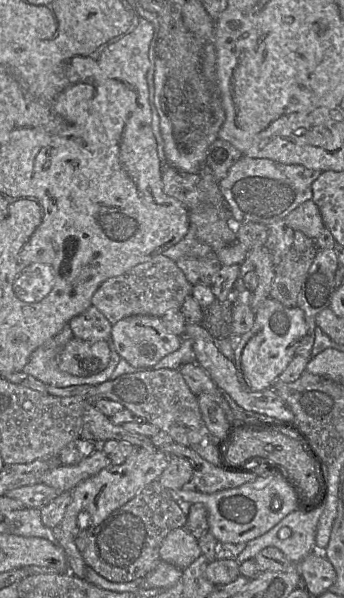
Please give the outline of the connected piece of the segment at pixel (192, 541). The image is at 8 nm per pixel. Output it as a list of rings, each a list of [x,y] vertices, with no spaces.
[[[177,528],[168,533],[159,549],[161,561],[181,570],[187,568],[200,555],[198,540],[185,528]]]

